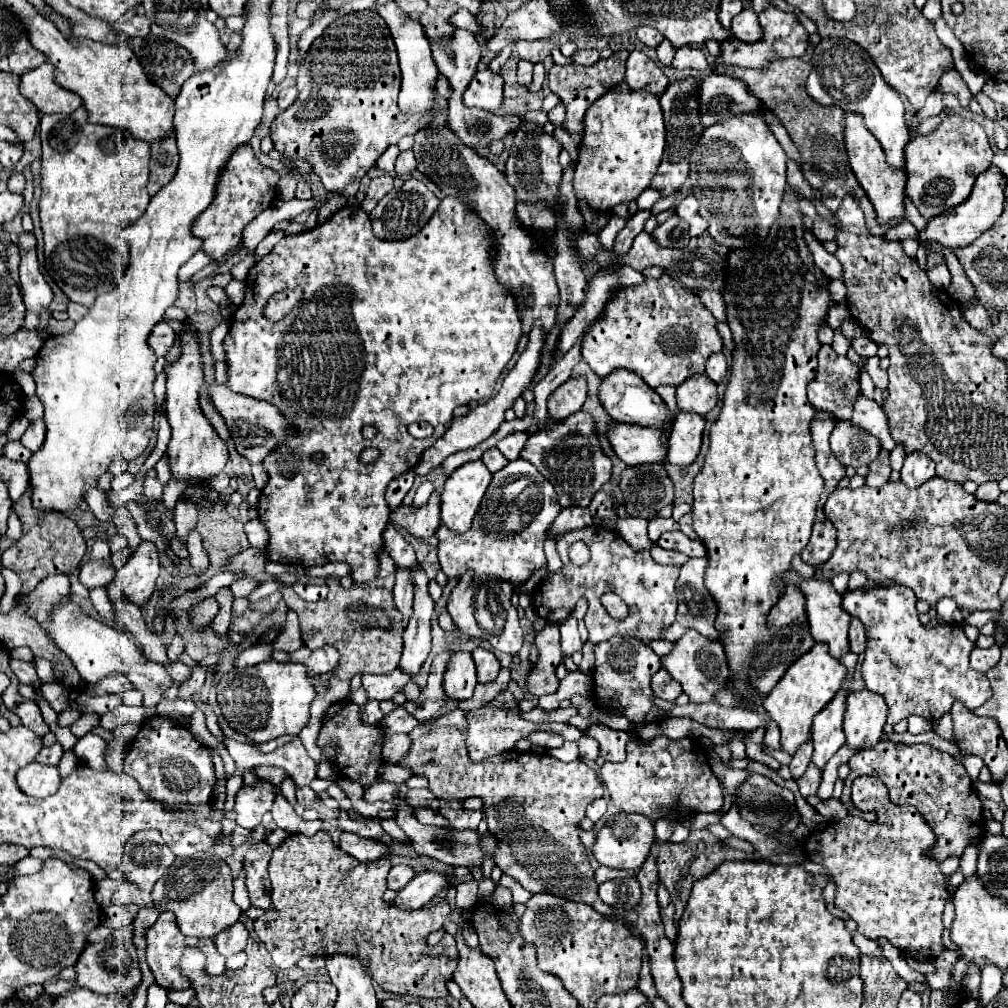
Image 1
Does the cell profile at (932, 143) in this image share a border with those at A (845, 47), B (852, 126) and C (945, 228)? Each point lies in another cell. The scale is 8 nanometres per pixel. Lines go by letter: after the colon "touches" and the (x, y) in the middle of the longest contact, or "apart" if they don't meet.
A: touches (904, 152)
B: touches (905, 180)
C: touches (965, 199)

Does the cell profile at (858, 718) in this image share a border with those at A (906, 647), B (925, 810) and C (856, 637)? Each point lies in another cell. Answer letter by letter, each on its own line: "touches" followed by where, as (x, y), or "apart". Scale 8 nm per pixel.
A: touches (883, 698)
B: touches (869, 748)
C: apart

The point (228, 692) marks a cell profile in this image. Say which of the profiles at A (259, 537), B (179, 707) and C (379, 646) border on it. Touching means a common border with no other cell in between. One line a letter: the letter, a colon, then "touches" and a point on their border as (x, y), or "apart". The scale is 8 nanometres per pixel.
A: apart
B: apart
C: touches (313, 685)

